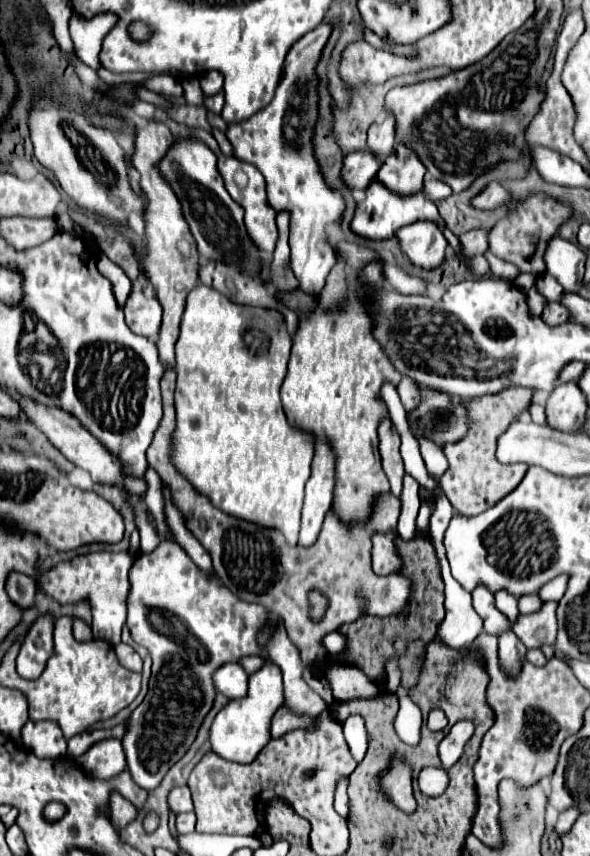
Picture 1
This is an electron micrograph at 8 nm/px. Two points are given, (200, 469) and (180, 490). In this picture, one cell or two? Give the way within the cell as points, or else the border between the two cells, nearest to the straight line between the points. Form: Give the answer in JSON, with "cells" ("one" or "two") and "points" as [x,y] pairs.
{"cells":"two","points":[[170,461],[181,473],[181,476],[184,476],[200,495],[210,500]]}

